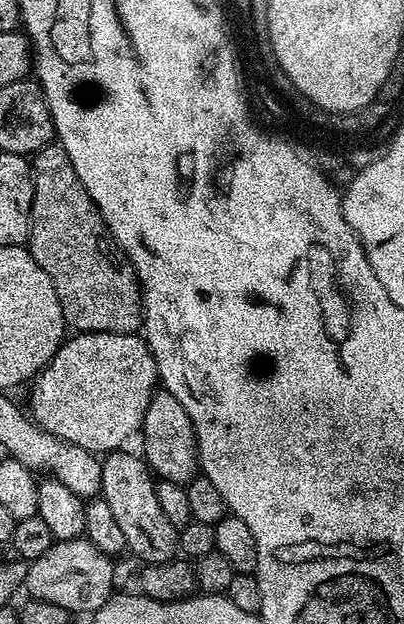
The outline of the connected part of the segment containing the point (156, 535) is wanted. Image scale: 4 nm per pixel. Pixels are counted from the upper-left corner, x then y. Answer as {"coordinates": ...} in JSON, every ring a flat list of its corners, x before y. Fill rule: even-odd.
{"coordinates":[[128,449,114,450,104,455,101,463,100,497,111,504,111,513,115,516,119,528,123,531,128,553,142,558,142,563,167,562,178,553,178,527,163,516,163,508,159,508,159,496,155,475,149,469,149,463,140,453,128,454]]}

